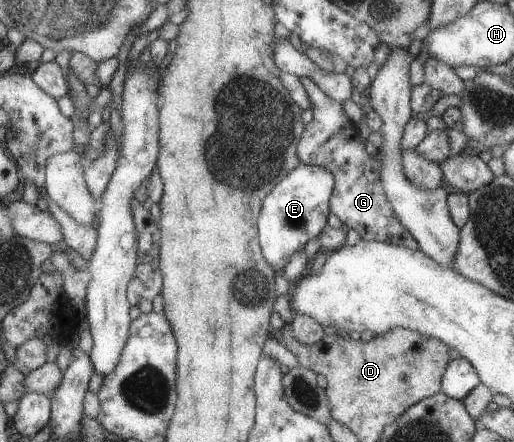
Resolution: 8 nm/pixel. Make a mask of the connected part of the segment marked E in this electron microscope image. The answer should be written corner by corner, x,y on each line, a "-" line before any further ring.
300,163
266,195
258,219
259,243
264,258
278,275
284,276
284,267
292,255
304,251
308,241
319,237
328,224
334,187
332,173
323,166

